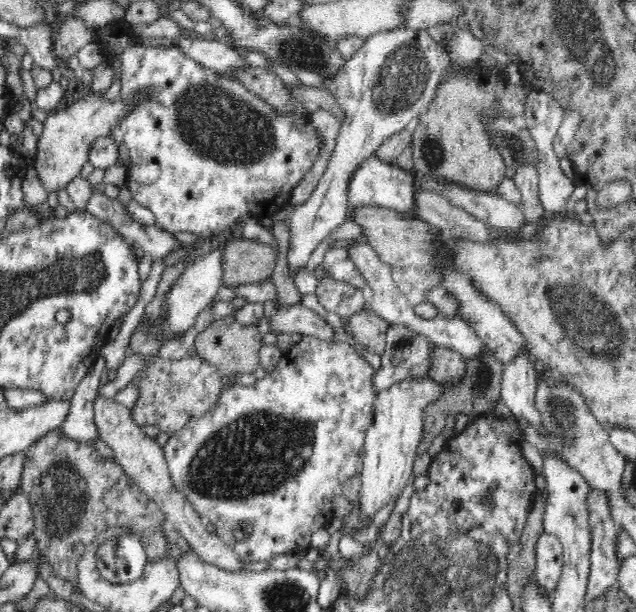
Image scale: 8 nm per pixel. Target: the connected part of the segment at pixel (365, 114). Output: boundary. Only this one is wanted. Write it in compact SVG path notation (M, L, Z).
M384 29L365 39L360 49L343 63L339 73L327 79L326 89L344 112L334 151L310 198L301 206L288 204L272 217L274 222L290 222L287 253L290 278L307 265L310 255L324 238L346 221L350 207L348 184L354 170L372 156L386 138L402 131L427 109L445 70L450 67L449 54L445 43L436 42L426 30Z

